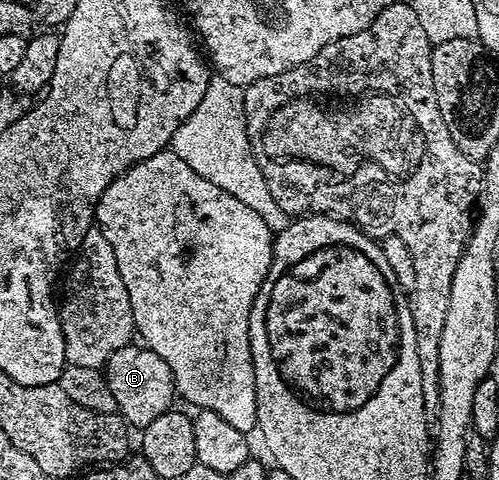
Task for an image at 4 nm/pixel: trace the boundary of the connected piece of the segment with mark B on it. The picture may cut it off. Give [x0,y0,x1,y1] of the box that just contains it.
[103,344,175,428]

